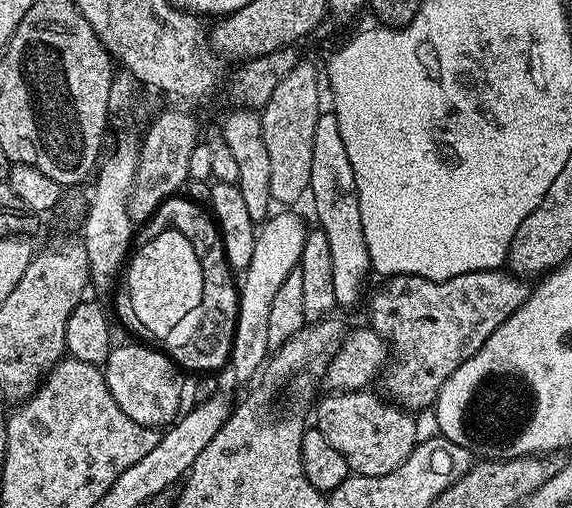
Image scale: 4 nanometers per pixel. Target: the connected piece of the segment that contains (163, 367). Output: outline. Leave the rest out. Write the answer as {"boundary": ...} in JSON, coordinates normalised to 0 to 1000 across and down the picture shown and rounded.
{"boundary":[[[201,677],[182,713],[178,744],[185,748],[203,801],[210,801],[210,809],[217,809],[224,825],[260,844],[281,846],[295,839],[320,803],[318,758],[311,752],[309,732],[313,728],[288,693],[274,695],[255,679]]]}

